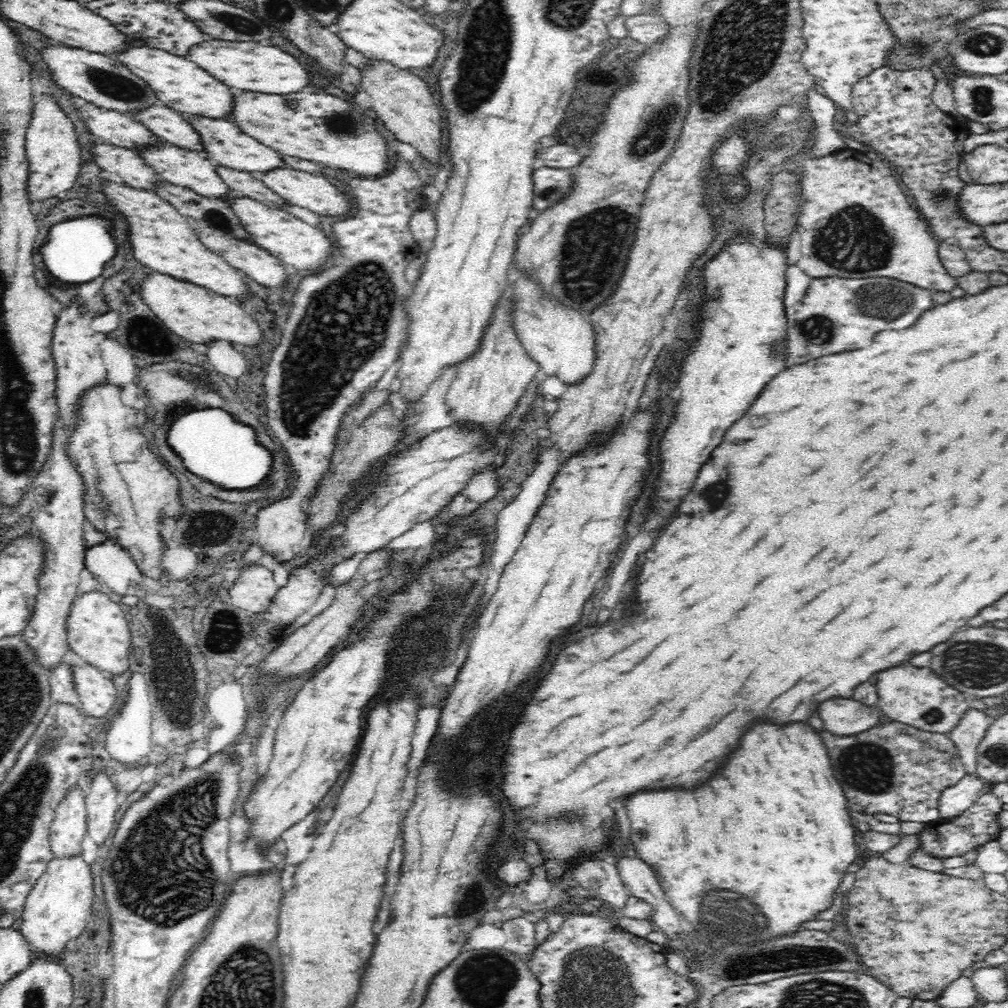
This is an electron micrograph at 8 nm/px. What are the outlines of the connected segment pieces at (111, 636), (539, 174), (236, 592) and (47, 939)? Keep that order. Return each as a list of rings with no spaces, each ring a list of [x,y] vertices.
[[[89,591],[78,596],[72,604],[66,624],[67,643],[86,664],[108,676],[122,676],[130,670],[132,633],[122,604],[116,603],[102,591]]]
[[[540,167],[534,170],[534,207],[544,211],[562,202],[574,190],[574,172],[567,168]]]
[[[260,564],[240,568],[240,571],[228,589],[232,603],[252,614],[268,612],[279,590],[273,572]]]
[[[53,858],[47,872],[27,896],[19,933],[29,952],[45,960],[61,960],[66,944],[80,938],[87,928],[94,900],[94,878],[81,858]]]

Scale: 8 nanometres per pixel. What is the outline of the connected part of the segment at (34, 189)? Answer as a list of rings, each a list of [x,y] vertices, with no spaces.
[[[33,93],[31,119],[25,134],[25,145],[30,169],[28,195],[32,202],[56,196],[58,192],[64,192],[74,186],[82,164],[76,125],[66,116],[66,112],[52,94]]]

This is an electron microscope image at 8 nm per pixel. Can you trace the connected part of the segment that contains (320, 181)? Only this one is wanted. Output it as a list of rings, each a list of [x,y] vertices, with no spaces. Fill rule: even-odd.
[[[289,167],[280,168],[280,170],[274,170],[274,172],[268,172],[268,174],[259,174],[257,177],[264,181],[276,192],[276,194],[284,197],[284,200],[290,202],[290,204],[296,204],[320,214],[322,216],[350,216],[354,206],[349,193],[340,192],[340,188],[332,184],[321,173],[308,173],[306,171],[292,169]]]

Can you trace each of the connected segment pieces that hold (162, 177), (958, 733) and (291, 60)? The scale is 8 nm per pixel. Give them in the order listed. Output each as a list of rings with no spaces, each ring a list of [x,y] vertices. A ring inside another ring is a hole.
[[[167,143],[166,146],[158,146],[158,148],[151,148],[150,146],[140,156],[156,171],[159,180],[164,183],[174,184],[180,188],[187,188],[193,194],[199,194],[206,198],[215,198],[226,203],[230,202],[230,198],[236,197],[233,190],[218,175],[216,164],[201,153],[184,150]]]
[[[972,708],[962,716],[958,726],[947,733],[947,738],[957,749],[967,773],[975,773],[977,770],[978,748],[993,720],[984,711]]]
[[[210,40],[194,46],[188,59],[238,92],[288,95],[306,90],[306,86],[314,82],[314,76],[294,56],[278,47],[263,46],[257,42]]]

